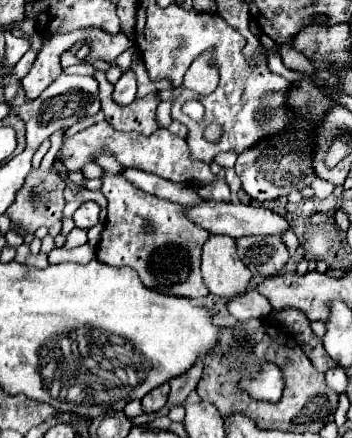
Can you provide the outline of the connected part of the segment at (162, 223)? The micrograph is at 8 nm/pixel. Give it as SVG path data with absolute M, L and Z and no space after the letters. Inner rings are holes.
M104 153L96 163L106 171L102 193L108 199L108 219L96 247L98 261L112 267L132 267L146 287L164 295L182 295L190 299L206 297L210 291L200 277L200 255L210 237L208 229L192 223L180 203L144 193L130 181L118 177L122 167L116 165L114 157ZM146 225L154 227L154 233L144 233Z

